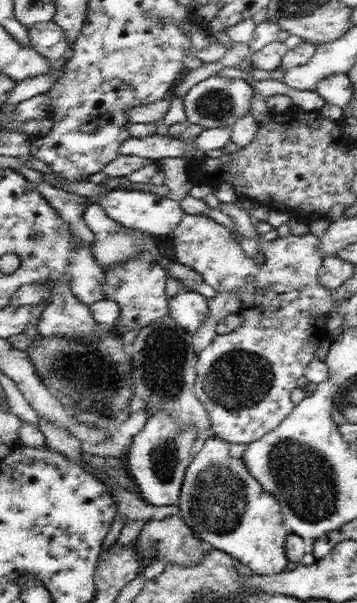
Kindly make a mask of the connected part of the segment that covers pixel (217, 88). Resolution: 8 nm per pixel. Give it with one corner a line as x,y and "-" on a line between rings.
213,75
193,86
184,96
183,107
188,114
189,124
200,124
203,129
231,129
235,122
245,118
251,112
251,100
255,98
255,90
247,81
239,78

